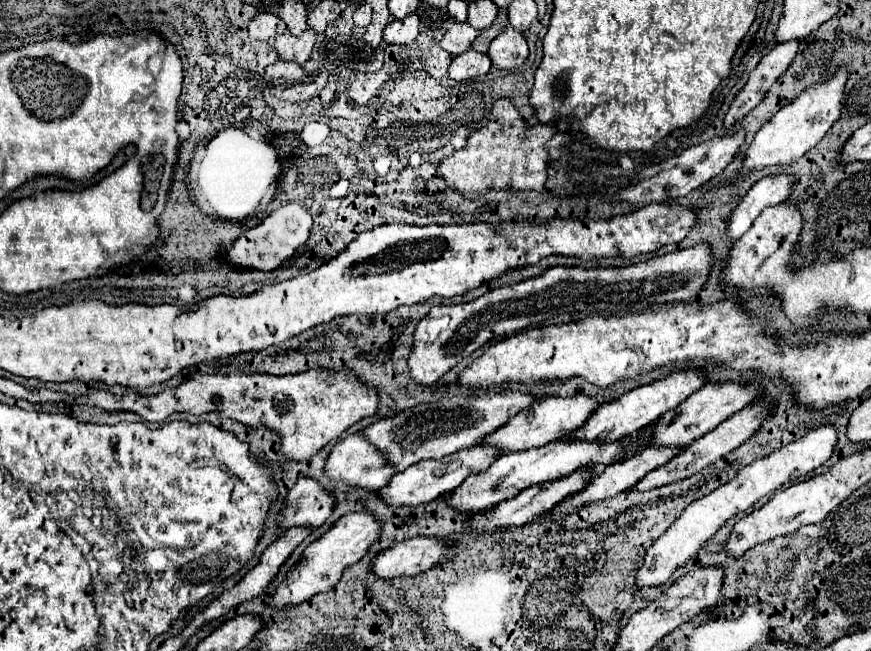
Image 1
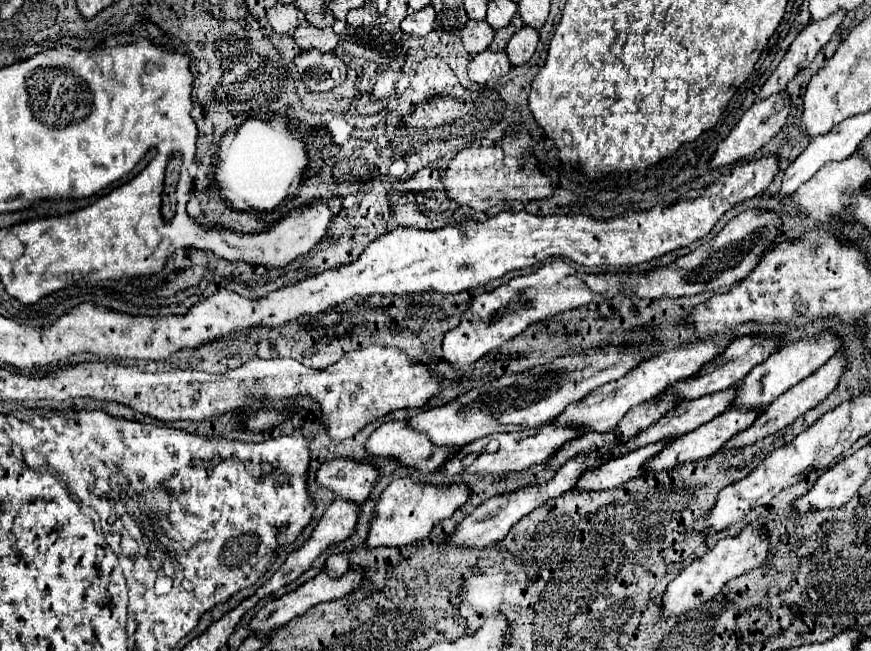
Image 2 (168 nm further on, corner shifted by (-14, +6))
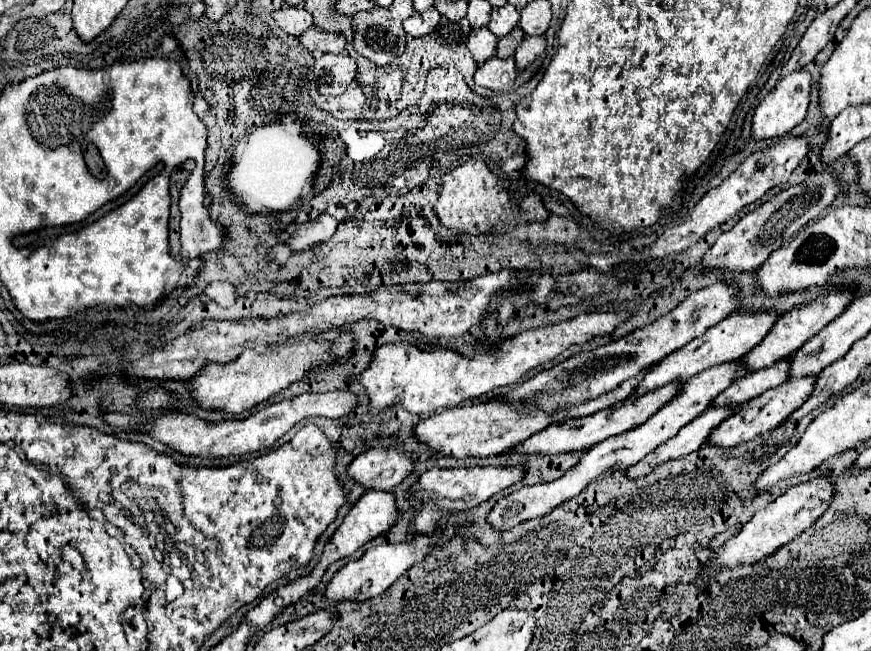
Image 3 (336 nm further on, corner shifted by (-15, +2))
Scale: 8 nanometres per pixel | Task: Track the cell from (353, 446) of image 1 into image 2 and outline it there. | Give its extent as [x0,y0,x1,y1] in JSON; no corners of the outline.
[366,420,458,472]

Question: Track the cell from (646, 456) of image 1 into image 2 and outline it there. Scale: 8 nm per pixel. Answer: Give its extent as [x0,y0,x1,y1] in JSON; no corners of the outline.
[644,408,760,474]

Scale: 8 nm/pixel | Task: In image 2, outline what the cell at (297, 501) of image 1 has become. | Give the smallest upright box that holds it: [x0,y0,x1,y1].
[316,458,378,504]

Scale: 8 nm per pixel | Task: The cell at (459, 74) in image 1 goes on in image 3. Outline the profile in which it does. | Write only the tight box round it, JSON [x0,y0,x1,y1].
[475,56,517,92]

